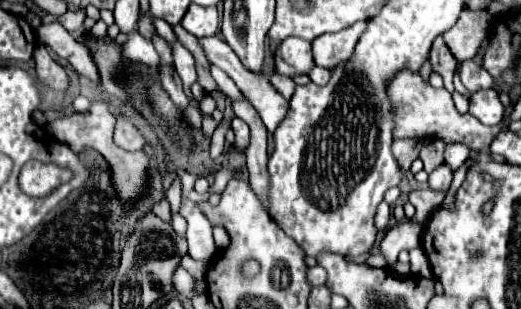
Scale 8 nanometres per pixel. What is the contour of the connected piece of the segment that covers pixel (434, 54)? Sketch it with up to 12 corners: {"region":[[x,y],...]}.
{"region":[[442,37],[430,51],[432,71],[442,75],[444,87],[454,93],[458,61]]}

